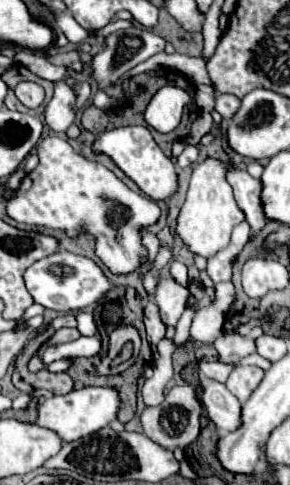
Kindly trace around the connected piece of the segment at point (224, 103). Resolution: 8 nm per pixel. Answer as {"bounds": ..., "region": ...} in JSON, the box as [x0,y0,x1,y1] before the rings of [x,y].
{"bounds":[215,95,241,121],"region":[[[217,95],[217,99],[215,99],[215,111],[225,121],[233,119],[233,115],[239,111],[239,105],[241,105],[241,101],[237,97],[233,97],[233,95]]]}

